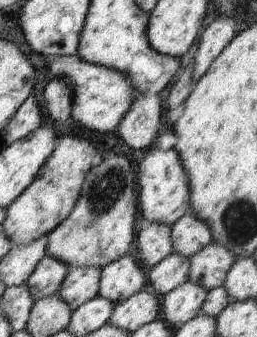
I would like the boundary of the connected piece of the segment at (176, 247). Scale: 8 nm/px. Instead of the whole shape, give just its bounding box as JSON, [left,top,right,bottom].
[171,211,212,259]

